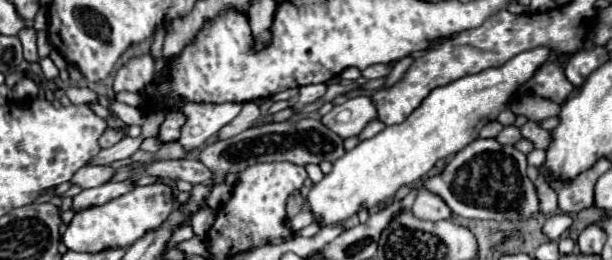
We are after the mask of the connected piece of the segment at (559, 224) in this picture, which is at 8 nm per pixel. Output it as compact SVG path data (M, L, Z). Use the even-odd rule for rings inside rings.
M560 215L560 217L550 217L546 223L544 223L544 235L548 237L548 239L556 239L558 235L562 235L562 231L566 231L570 225L568 225L568 221L570 221L570 217L568 215Z

